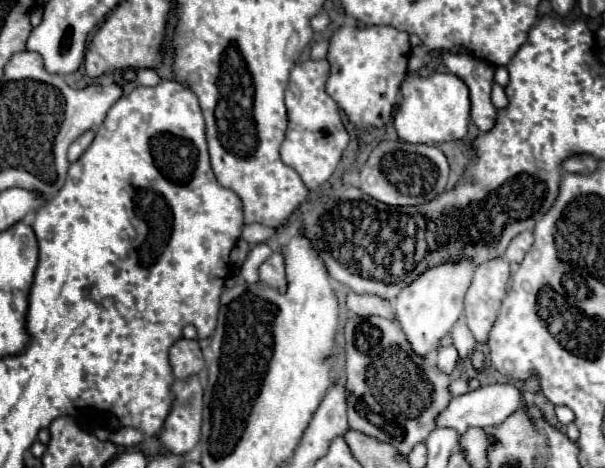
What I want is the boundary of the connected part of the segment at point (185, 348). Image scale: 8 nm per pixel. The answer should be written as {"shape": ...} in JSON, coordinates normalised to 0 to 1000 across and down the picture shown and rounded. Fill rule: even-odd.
{"shape":[[[296,722],[279,744],[279,774],[289,808],[312,808],[312,799],[329,799],[339,786],[329,731],[309,722]]]}

